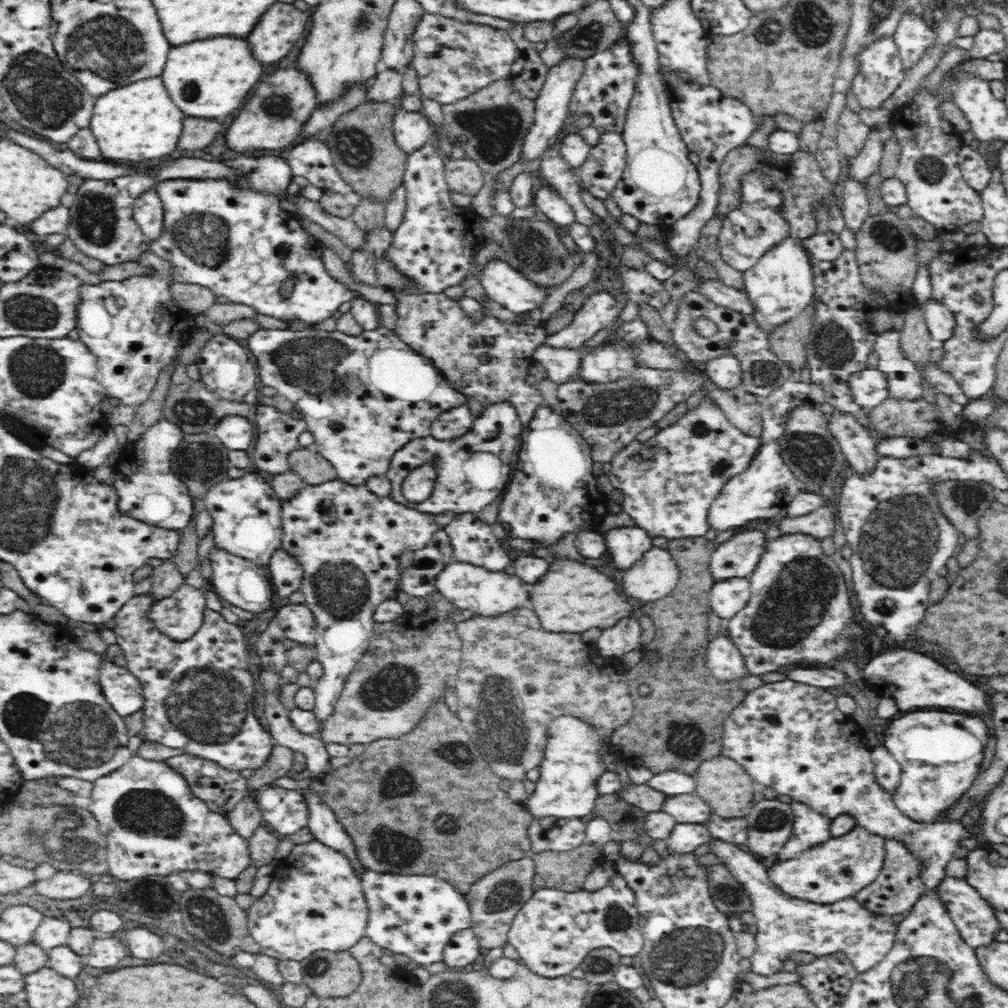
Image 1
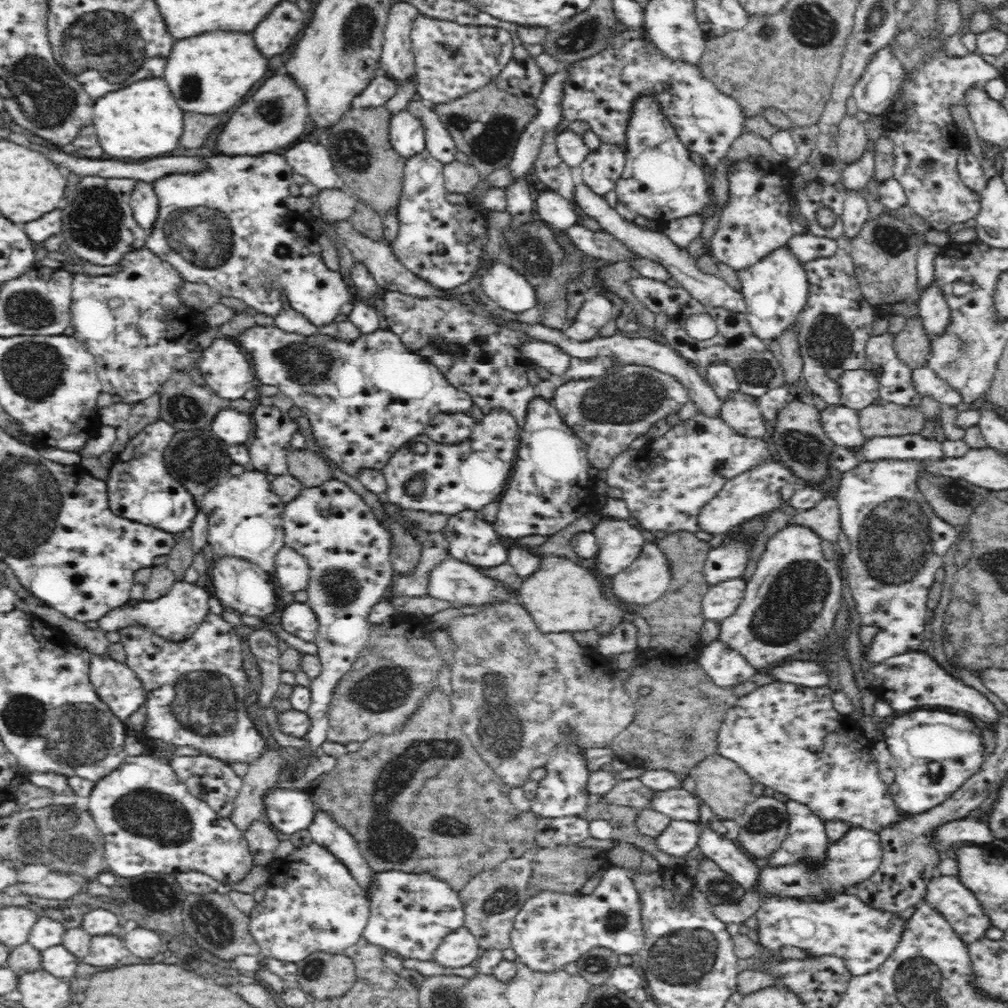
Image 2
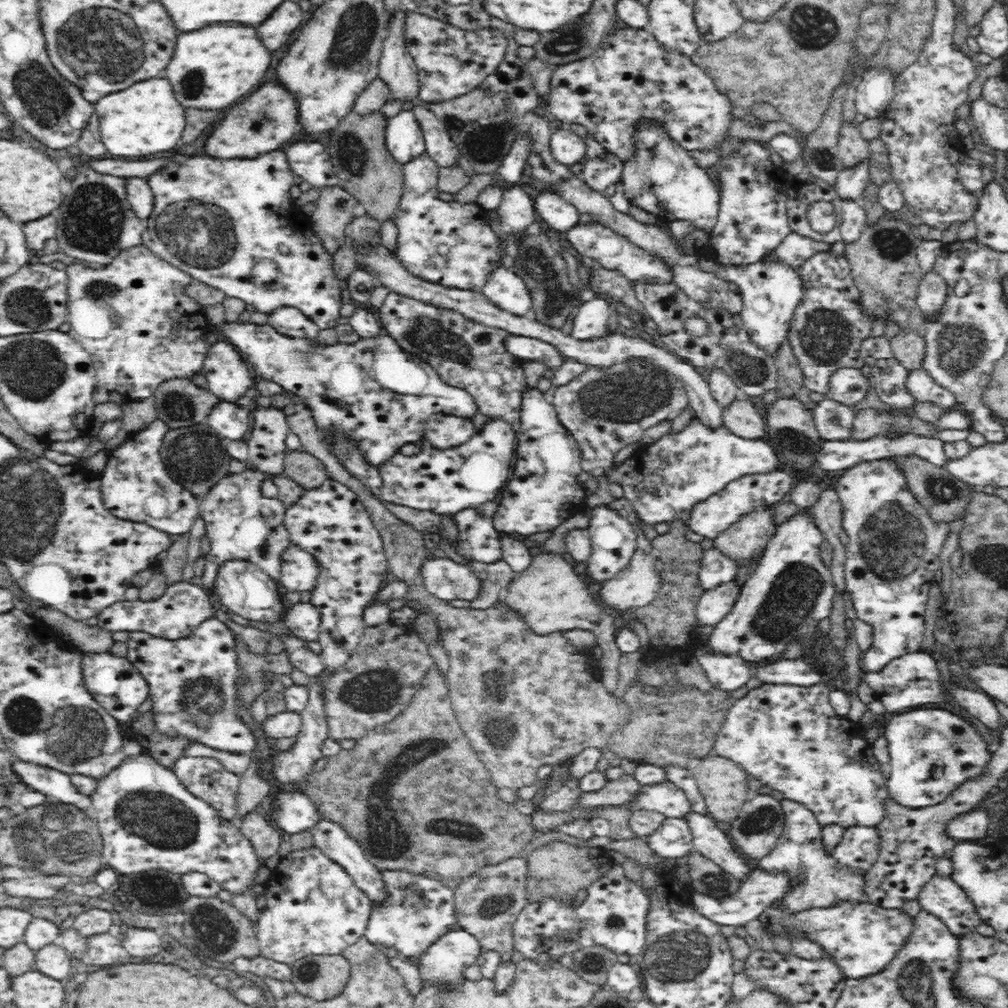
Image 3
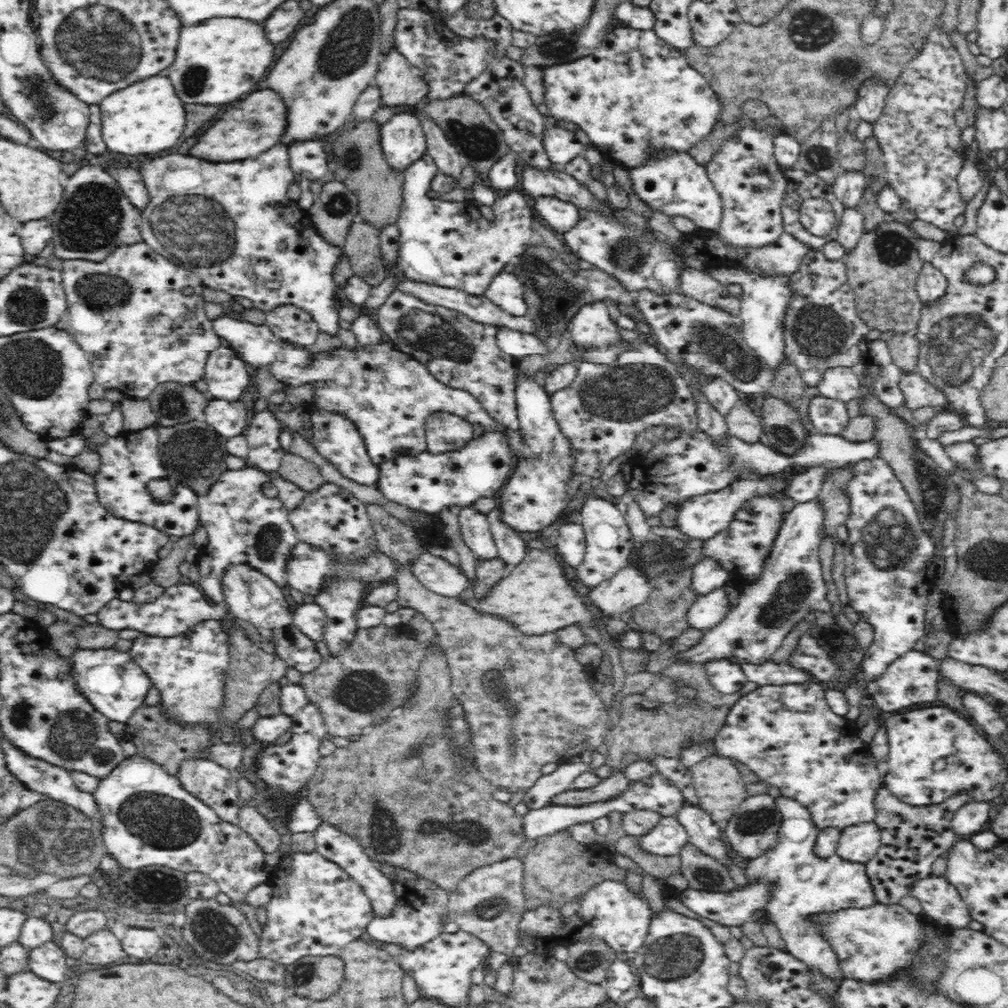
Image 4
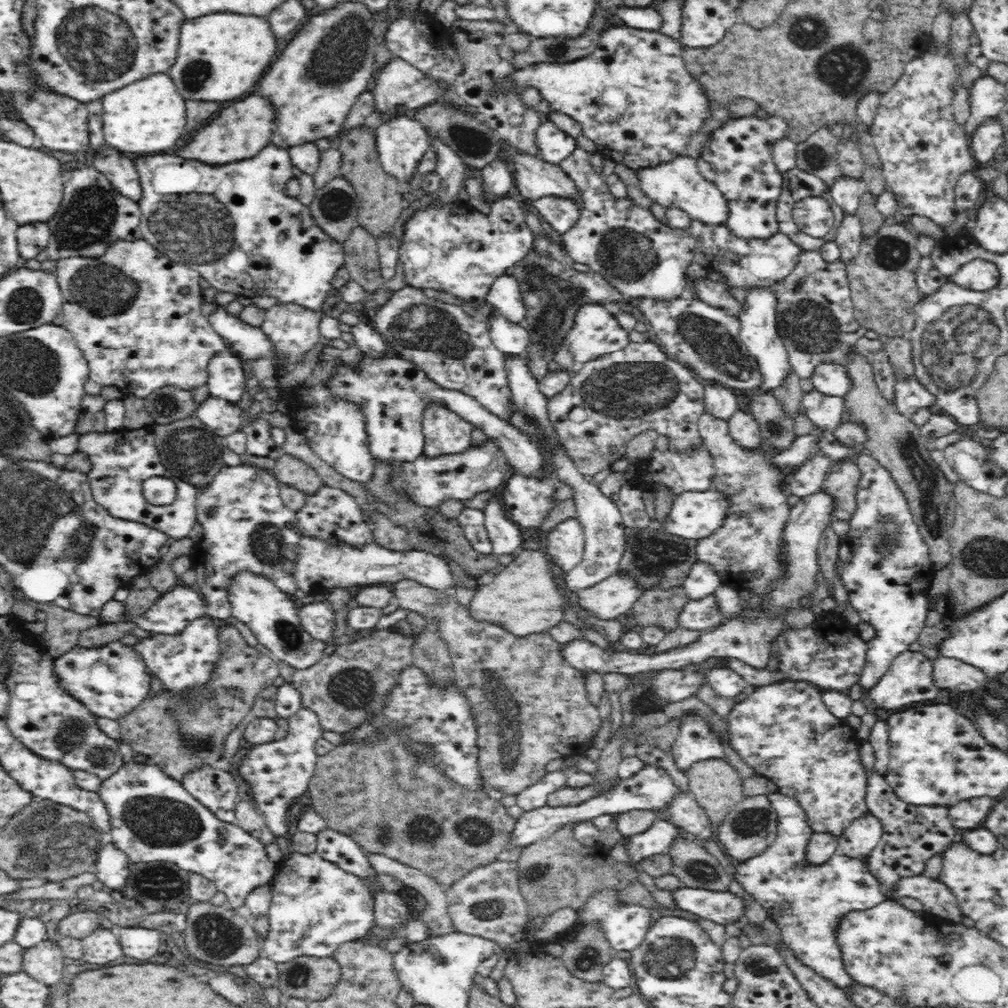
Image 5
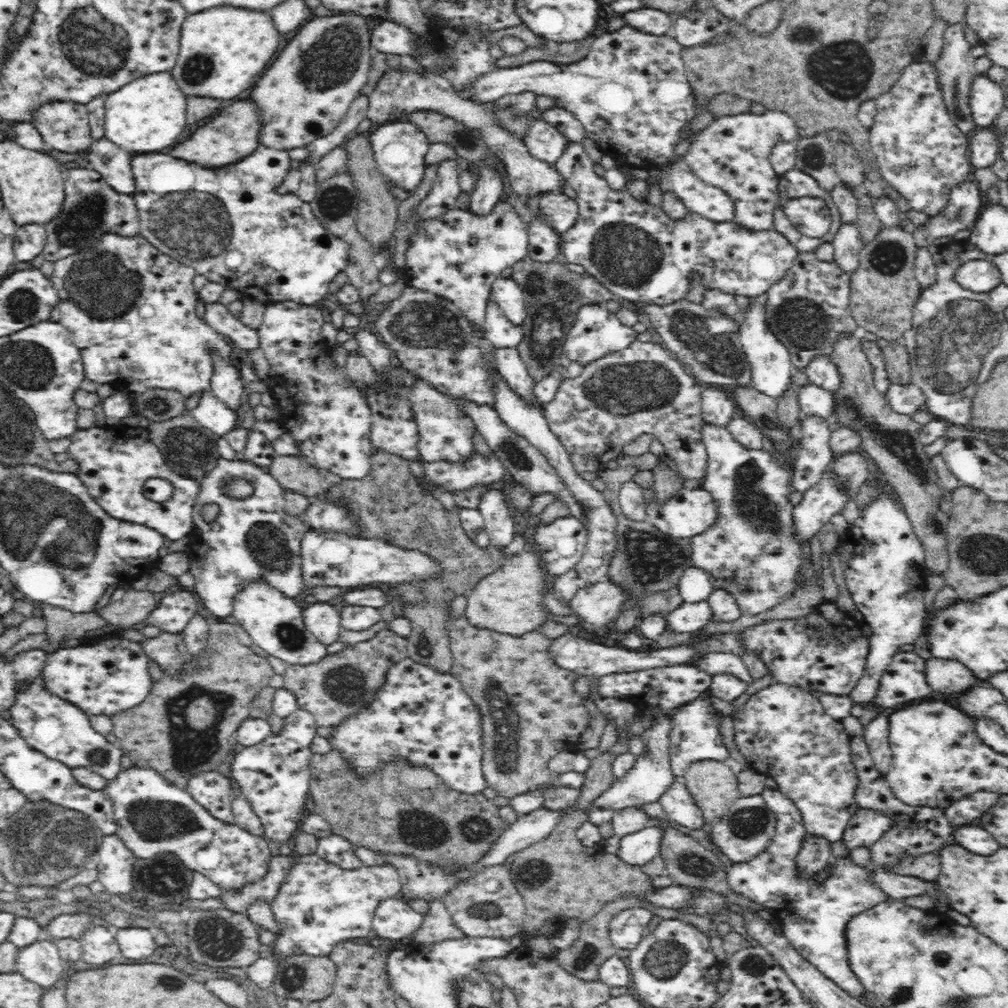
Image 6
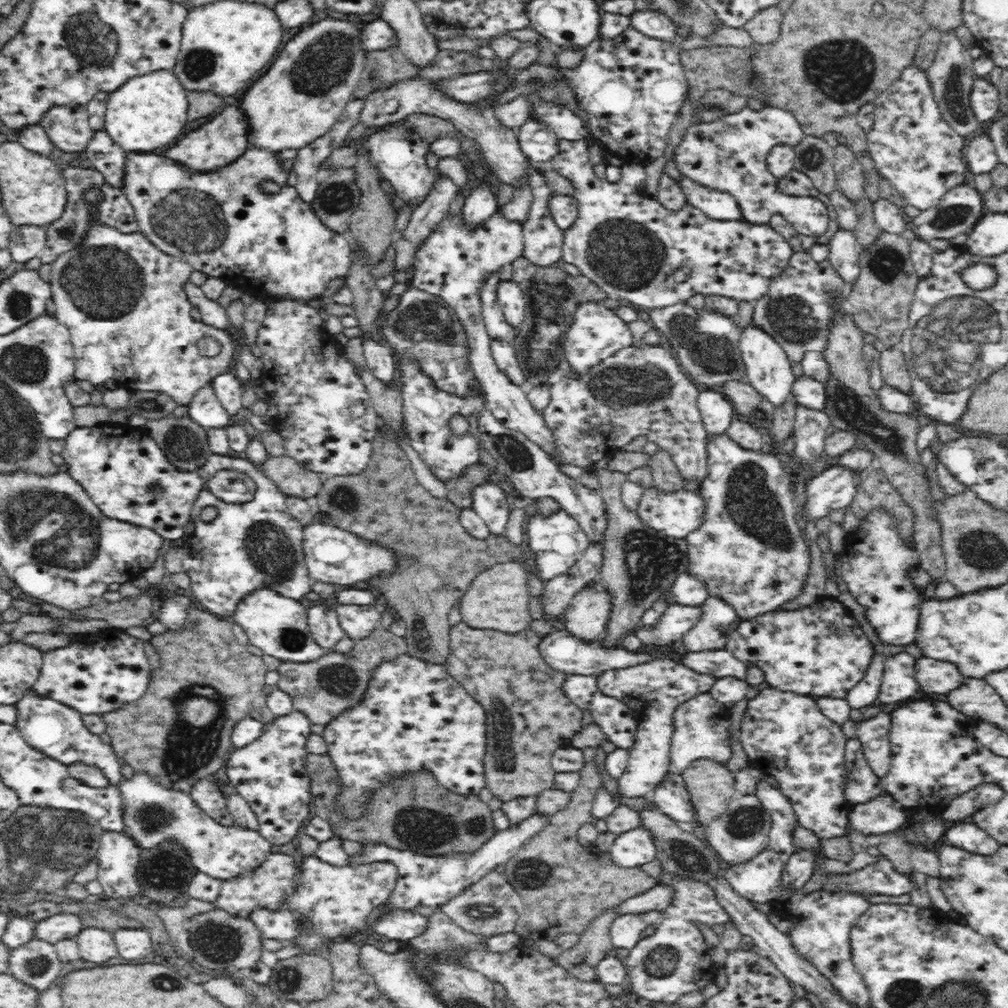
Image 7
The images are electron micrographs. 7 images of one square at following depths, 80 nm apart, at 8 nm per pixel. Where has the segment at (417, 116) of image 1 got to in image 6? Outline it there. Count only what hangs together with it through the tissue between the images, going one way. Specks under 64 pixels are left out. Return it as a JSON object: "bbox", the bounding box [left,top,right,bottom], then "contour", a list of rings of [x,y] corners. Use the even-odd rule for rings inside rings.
{"bbox":[369,119,432,192],"contour":[[[406,119],[384,123],[369,135],[379,171],[407,192],[414,192],[423,178],[424,157],[432,145],[426,133]]]}

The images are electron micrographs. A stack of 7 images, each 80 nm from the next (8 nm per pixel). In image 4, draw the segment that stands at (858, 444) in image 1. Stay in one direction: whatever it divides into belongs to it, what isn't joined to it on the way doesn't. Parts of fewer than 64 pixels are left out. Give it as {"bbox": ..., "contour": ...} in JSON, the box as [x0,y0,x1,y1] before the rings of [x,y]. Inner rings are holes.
{"bbox":[809,396,850,436],"contour":[[[824,396],[810,399],[809,418],[817,433],[824,436],[841,436],[850,422],[846,402]]]}

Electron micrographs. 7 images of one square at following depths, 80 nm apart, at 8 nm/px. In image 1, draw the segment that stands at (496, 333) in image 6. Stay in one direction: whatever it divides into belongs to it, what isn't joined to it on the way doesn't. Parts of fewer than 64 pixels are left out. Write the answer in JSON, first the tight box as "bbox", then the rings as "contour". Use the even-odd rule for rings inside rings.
{"bbox":[532,345,586,385],"contour":[[[543,345],[536,348],[532,358],[545,367],[549,378],[554,383],[561,385],[568,382],[586,381],[580,373],[583,355],[580,349],[550,348]]]}

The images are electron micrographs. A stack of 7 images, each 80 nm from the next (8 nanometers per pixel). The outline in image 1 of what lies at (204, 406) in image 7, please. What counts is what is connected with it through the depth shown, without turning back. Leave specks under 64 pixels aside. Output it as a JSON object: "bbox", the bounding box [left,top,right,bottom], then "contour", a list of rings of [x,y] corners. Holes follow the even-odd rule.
{"bbox":[212,416,256,452],"contour":[[[228,416],[222,422],[218,422],[212,435],[218,438],[222,448],[246,452],[254,444],[256,427],[252,425],[251,419]]]}

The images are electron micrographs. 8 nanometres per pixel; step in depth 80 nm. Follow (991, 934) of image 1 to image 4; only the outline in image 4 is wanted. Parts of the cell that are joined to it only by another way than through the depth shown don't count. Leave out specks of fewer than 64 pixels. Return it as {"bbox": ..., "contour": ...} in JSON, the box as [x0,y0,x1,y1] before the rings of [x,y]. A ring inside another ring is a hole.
{"bbox":[911,875,973,928],"contour":[[[931,875],[918,880],[911,895],[920,901],[922,912],[944,928],[969,928],[973,918],[968,903],[946,877]]]}

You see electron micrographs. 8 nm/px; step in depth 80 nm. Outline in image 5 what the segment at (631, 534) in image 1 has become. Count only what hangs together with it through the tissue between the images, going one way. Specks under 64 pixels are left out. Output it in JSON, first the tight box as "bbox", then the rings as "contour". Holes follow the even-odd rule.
{"bbox":[548,447,628,592],"contour":[[[564,447],[556,448],[548,455],[550,455],[556,471],[559,472],[562,482],[570,486],[571,491],[574,492],[573,500],[577,509],[576,519],[584,530],[585,550],[583,560],[576,568],[566,572],[564,576],[565,587],[572,592],[580,592],[602,583],[602,580],[606,580],[609,576],[620,571],[628,542],[626,539],[627,527],[623,522],[618,505],[610,497],[606,497],[598,489],[597,484],[588,482],[583,478],[583,474],[577,471],[573,461],[566,455]]]}

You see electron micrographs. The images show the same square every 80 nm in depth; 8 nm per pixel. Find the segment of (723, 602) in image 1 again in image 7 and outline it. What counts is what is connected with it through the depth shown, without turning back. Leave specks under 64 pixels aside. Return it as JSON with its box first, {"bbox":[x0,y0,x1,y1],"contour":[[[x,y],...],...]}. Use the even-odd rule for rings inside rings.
{"bbox":[633,604,702,645],"contour":[[[674,604],[668,606],[658,620],[658,626],[646,630],[641,625],[633,632],[644,643],[651,645],[679,644],[680,638],[694,628],[702,618],[702,605],[686,606]]]}

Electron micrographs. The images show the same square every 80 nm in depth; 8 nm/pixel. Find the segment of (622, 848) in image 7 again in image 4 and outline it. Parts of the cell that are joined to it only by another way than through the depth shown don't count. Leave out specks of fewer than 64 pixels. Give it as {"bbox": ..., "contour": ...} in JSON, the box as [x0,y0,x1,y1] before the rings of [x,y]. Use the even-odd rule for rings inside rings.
{"bbox":[642,817,690,856],"contour":[[[662,817],[658,826],[654,826],[642,837],[642,847],[648,853],[662,856],[678,856],[682,848],[690,843],[686,827],[676,817]]]}

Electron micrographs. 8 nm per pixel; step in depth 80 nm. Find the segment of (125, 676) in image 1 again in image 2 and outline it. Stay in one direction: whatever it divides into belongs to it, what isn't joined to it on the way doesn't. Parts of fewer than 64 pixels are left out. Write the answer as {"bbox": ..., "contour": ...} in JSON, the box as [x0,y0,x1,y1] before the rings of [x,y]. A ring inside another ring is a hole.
{"bbox":[90,654,145,722],"contour":[[[107,654],[95,655],[92,659],[90,680],[95,685],[98,696],[108,704],[108,707],[119,719],[122,719],[122,722],[126,721],[133,712],[136,712],[144,704],[145,690],[141,680],[126,664],[112,660]]]}

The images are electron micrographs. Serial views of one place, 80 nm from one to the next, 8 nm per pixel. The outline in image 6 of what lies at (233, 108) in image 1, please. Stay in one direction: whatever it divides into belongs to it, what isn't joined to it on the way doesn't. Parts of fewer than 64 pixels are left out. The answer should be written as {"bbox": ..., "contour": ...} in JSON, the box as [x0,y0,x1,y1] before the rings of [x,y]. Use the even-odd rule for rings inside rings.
{"bbox":[171,8,280,100],"contour":[[[212,8],[212,12],[187,15],[181,26],[179,56],[171,76],[186,96],[232,100],[250,90],[260,78],[258,72],[268,68],[280,44],[278,36],[270,16],[262,12]]]}

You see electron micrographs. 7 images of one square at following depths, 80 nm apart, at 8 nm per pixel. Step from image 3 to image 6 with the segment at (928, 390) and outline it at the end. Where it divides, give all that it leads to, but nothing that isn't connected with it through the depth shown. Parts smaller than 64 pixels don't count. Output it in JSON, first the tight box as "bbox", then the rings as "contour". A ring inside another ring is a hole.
{"bbox":[885,382,928,415],"contour":[[[912,382],[908,384],[891,383],[885,397],[888,397],[888,403],[892,405],[894,412],[901,415],[913,415],[925,407],[928,402],[924,391]]]}

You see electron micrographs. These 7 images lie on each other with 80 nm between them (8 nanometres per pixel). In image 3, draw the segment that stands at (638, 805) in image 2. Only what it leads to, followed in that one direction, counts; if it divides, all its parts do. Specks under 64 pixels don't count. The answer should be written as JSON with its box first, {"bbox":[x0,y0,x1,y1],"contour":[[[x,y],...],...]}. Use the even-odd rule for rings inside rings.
{"bbox":[580,775,642,809],"contour":[[[624,775],[622,778],[610,780],[602,790],[598,792],[584,792],[580,798],[580,808],[593,809],[605,805],[628,806],[636,800],[642,790],[634,775]]]}

